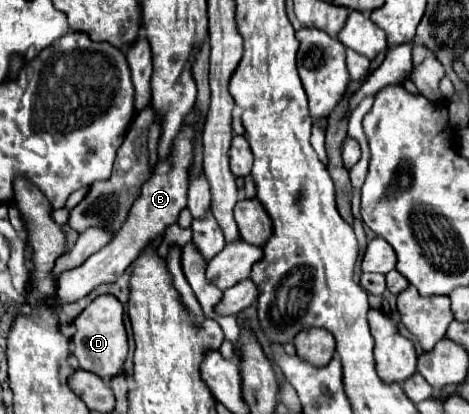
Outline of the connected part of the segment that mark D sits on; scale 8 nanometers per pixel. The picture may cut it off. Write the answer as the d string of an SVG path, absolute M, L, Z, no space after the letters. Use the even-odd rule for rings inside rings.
M98 296L90 306L74 320L76 334L72 336L72 354L82 370L94 372L100 378L114 378L122 372L122 364L128 354L128 338L124 328L124 310L114 296Z

